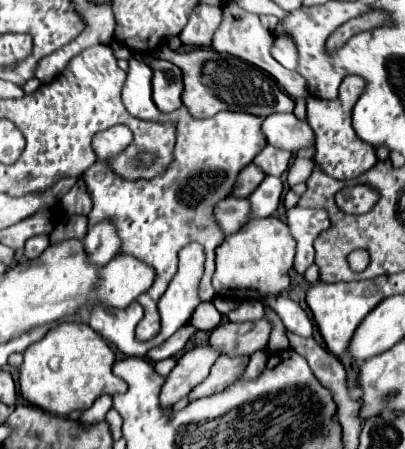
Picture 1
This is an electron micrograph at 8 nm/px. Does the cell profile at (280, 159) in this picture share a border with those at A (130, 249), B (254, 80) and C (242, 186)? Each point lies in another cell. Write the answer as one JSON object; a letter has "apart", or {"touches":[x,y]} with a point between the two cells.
{"A":{"touches":[258,153]},"B":"apart","C":{"touches":[259,168]}}

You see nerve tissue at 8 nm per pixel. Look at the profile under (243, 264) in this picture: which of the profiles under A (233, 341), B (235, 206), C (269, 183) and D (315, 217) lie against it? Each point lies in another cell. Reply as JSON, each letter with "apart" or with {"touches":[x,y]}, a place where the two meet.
{"A":"apart","B":{"touches":[240,229]},"C":{"touches":[262,217]},"D":{"touches":[294,240]}}

